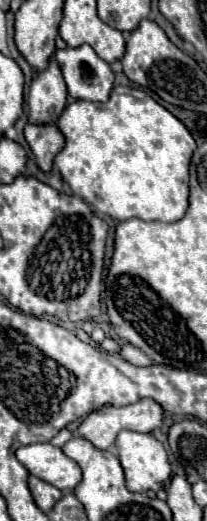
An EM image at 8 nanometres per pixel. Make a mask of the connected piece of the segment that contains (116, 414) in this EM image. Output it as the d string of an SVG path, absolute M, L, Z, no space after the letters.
M143 399L135 405L103 407L99 411L89 413L81 421L77 433L97 449L109 449L113 447L113 441L119 431L129 429L139 433L151 433L161 425L161 421L163 409L155 401Z

